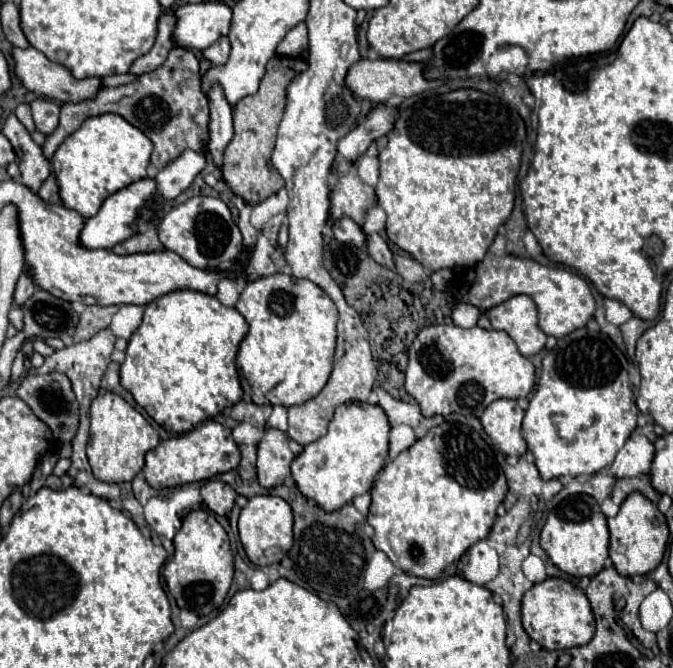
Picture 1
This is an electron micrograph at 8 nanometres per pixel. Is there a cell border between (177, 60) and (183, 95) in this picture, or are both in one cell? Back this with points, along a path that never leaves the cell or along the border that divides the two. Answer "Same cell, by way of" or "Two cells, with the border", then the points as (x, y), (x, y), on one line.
Same cell, by way of (185, 95)

